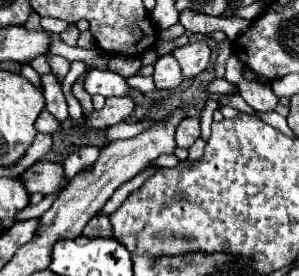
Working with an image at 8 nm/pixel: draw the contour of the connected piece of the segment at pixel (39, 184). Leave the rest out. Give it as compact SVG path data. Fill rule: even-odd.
M37 161L31 167L27 167L23 173L23 183L27 185L29 193L43 193L51 195L55 191L61 191L65 187L63 179L63 167L49 161Z

